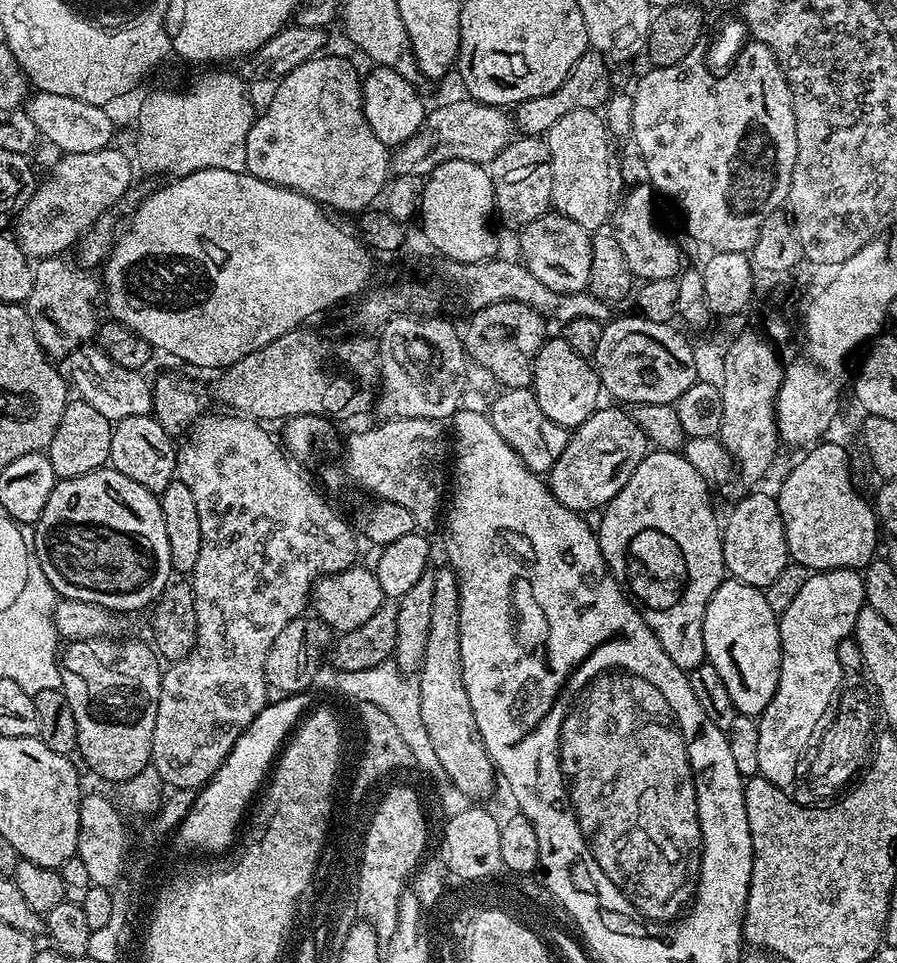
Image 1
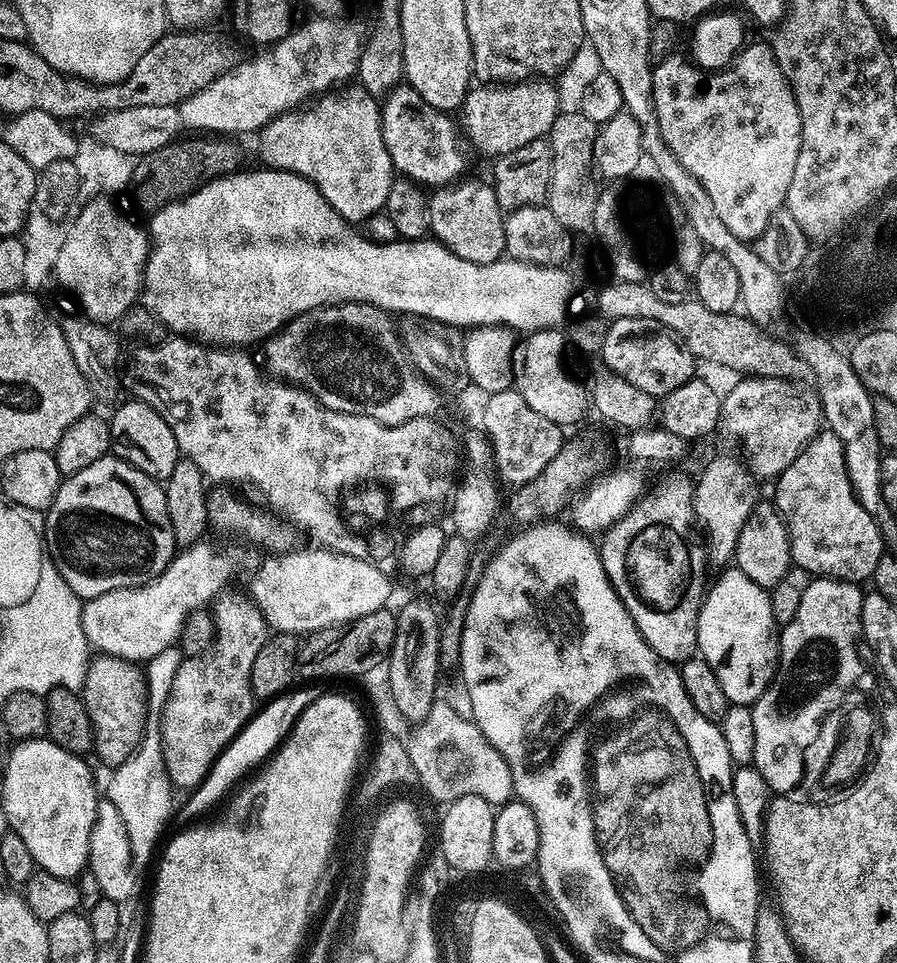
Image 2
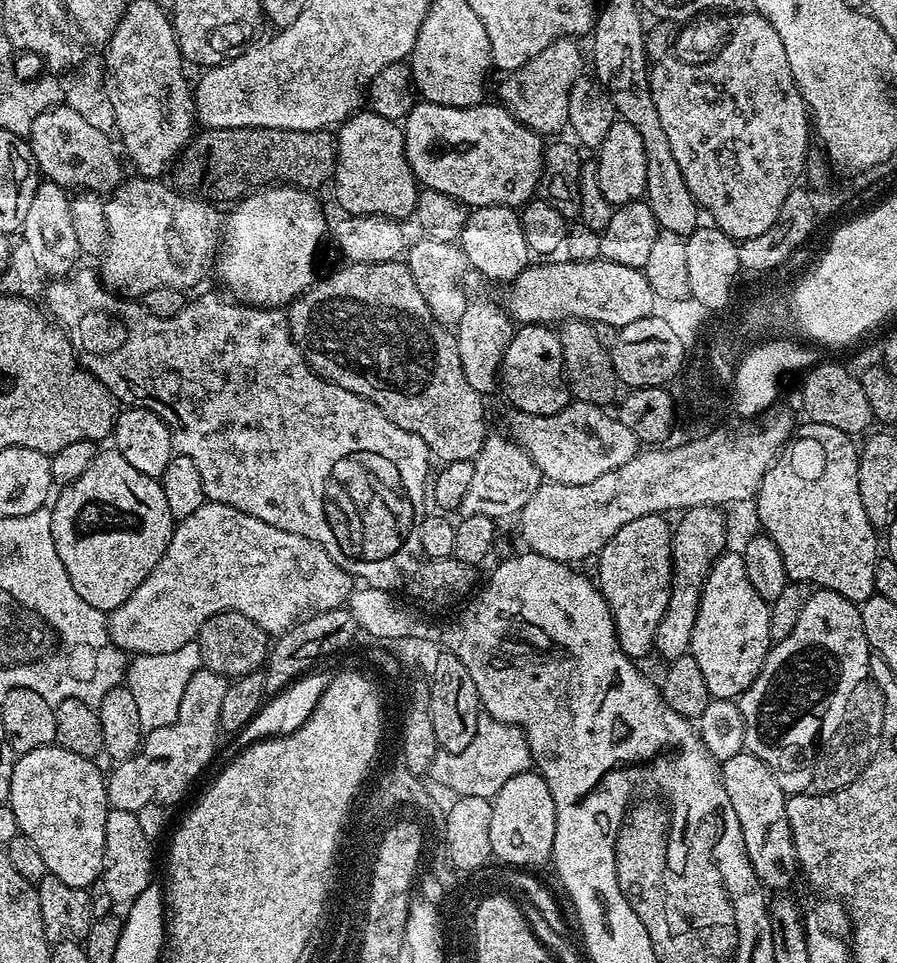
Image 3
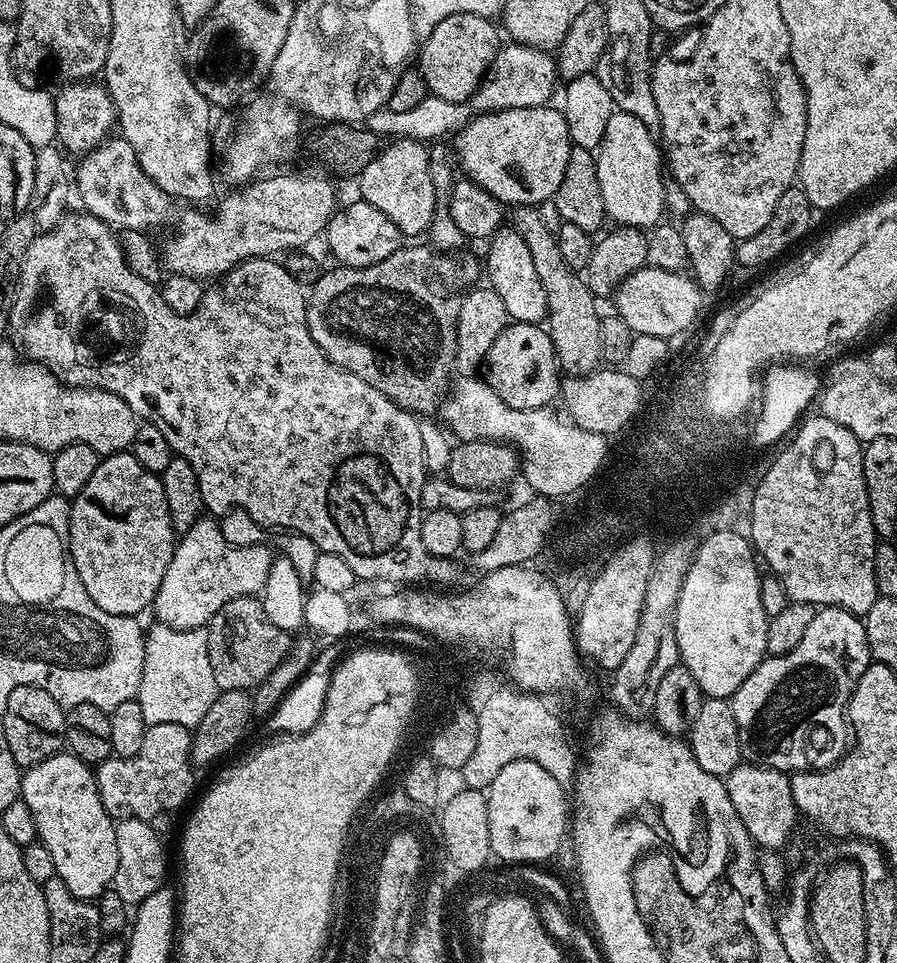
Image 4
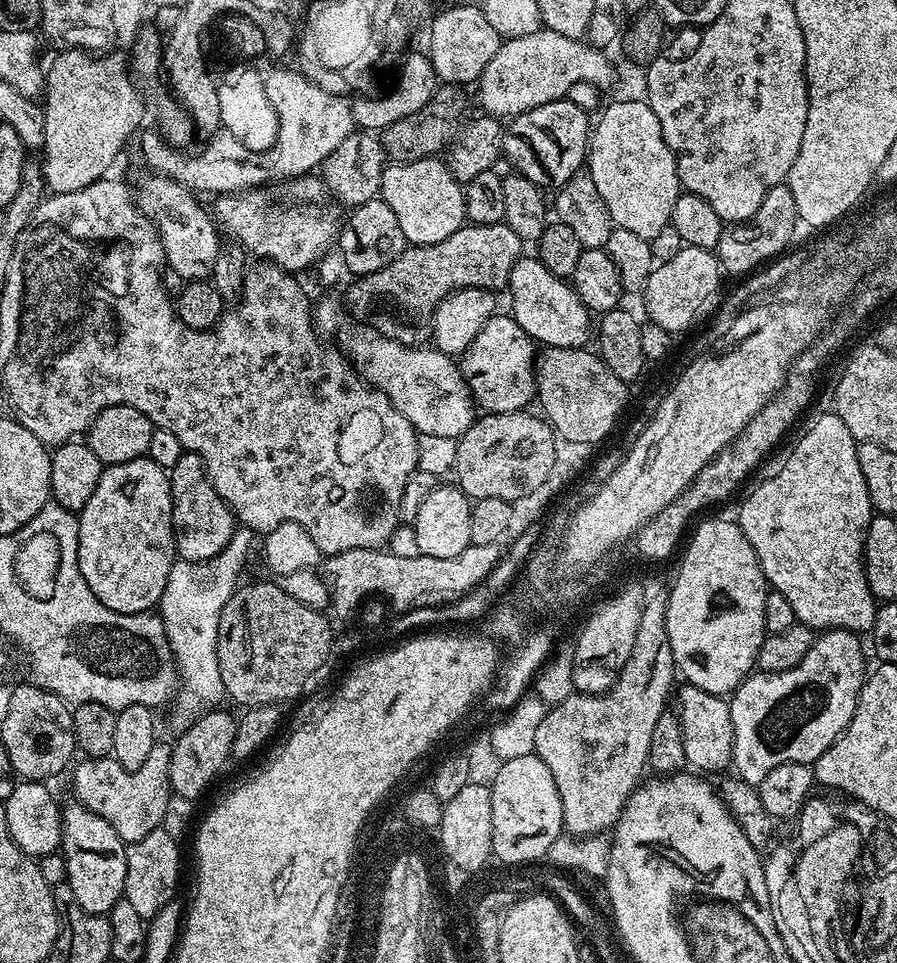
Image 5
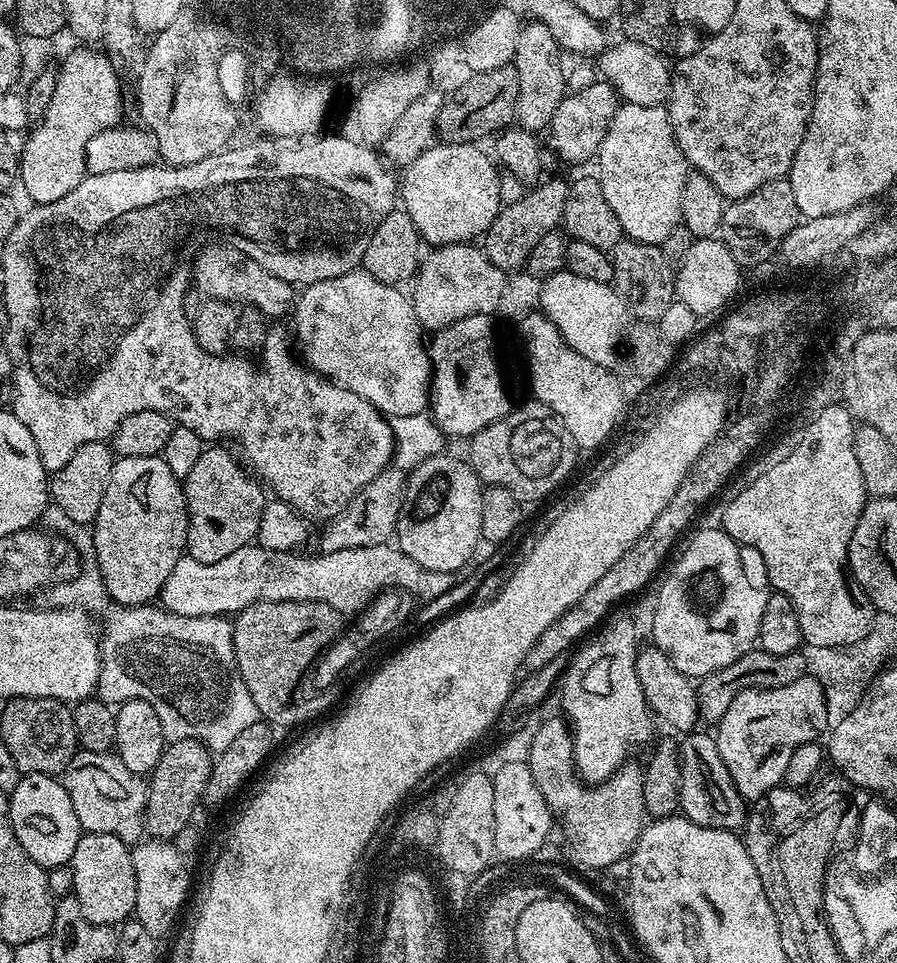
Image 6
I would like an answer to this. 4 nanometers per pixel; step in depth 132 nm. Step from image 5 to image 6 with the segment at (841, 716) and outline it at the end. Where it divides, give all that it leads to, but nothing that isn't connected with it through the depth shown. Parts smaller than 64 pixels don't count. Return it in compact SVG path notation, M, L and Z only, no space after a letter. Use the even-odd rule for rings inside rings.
M805 674L786 686L747 688L730 702L730 710L715 725L718 753L736 783L738 793L748 802L762 798L774 787L772 776L779 777L798 746L813 743L828 724L824 687Z

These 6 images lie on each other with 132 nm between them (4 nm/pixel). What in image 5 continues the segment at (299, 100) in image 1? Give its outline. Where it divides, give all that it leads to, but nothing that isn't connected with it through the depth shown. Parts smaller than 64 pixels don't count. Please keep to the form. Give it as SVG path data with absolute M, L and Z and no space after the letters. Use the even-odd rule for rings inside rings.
M443 159L389 163L382 174L378 196L394 210L394 218L398 218L398 226L402 226L402 234L409 245L442 242L465 227L464 189Z

